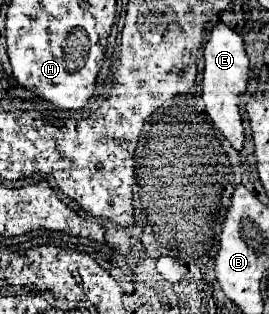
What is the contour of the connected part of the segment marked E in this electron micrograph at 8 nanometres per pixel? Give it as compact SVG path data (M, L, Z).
M218 24L204 46L204 76L202 76L202 98L206 104L206 112L226 136L226 140L240 152L244 146L244 128L240 116L240 96L246 92L246 84L250 78L250 62L246 56L246 48L242 36L232 28Z

